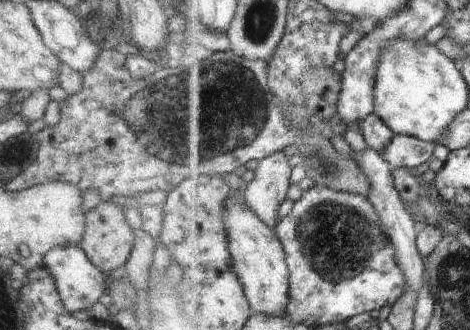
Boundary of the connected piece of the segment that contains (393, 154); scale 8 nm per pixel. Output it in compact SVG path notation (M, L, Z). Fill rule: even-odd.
M396 134L384 157L395 168L424 169L435 155L436 145L437 143L424 141L416 136Z

